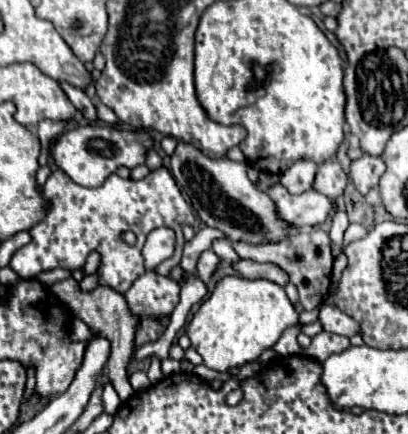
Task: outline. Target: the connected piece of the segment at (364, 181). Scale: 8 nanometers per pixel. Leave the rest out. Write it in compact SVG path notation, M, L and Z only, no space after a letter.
M363 156L361 160L351 162L351 180L363 196L377 186L383 172L385 172L385 162L377 156Z

